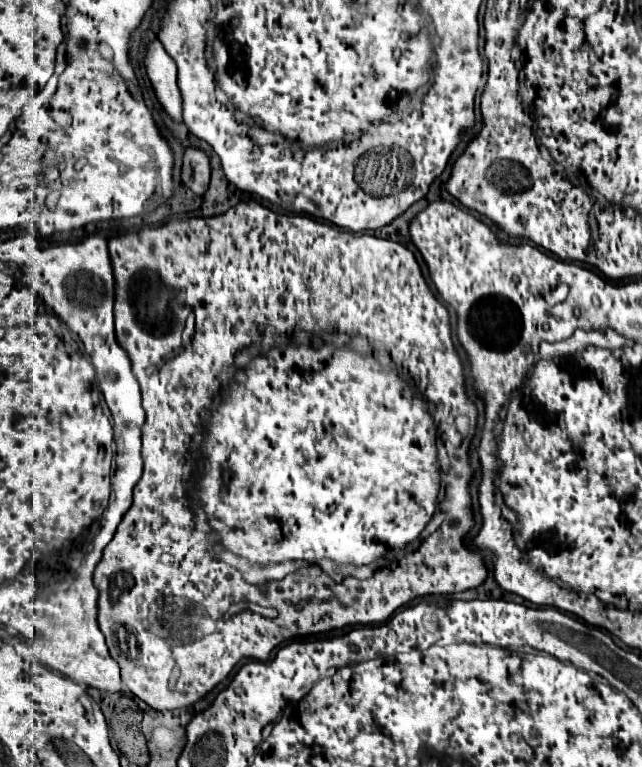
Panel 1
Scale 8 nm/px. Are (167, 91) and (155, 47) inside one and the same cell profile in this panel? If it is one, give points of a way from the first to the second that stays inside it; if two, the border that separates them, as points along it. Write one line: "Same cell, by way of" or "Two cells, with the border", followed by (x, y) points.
Same cell, by way of (159, 69)

